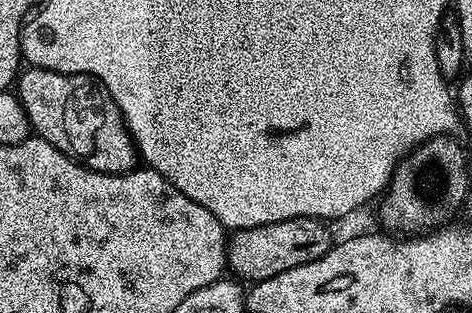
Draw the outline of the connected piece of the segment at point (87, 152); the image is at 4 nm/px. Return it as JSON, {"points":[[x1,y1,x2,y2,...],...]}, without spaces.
{"points":[[27,67,18,74,17,96,25,107,34,136,57,147,57,151,72,157,86,169,130,173,136,168,137,146,123,121,123,113,94,77]]}

